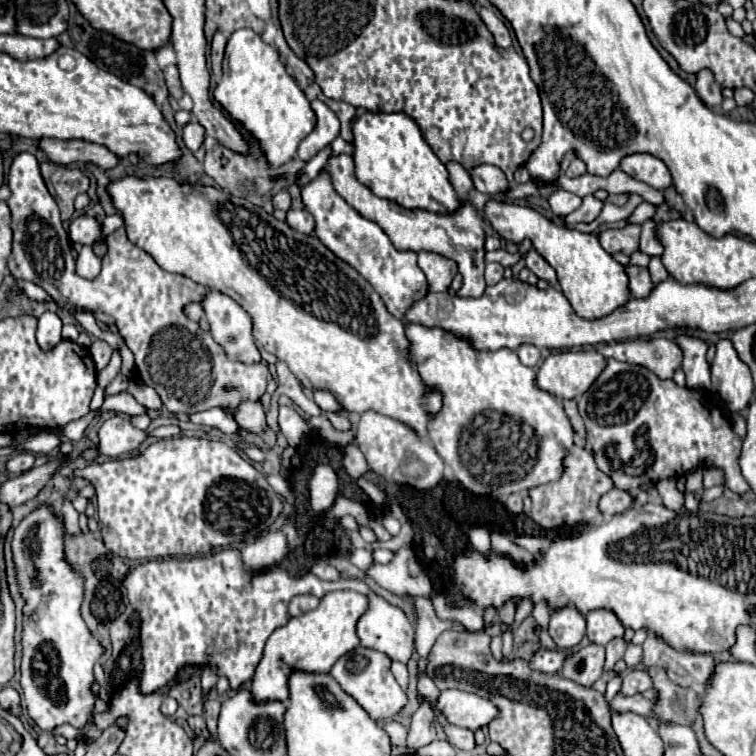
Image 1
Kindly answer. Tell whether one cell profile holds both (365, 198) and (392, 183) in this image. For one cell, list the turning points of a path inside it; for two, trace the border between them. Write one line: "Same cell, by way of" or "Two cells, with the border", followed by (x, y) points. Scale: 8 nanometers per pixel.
Two cells, with the border (352, 154), (357, 179), (363, 185), (369, 187), (375, 195), (396, 201), (405, 209), (426, 209), (438, 214)

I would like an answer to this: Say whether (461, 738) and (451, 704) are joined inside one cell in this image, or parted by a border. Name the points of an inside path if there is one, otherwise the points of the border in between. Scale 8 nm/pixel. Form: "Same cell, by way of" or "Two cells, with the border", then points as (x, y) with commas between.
Two cells, with the border (438, 698), (438, 708), (444, 712), (449, 723), (474, 732)

